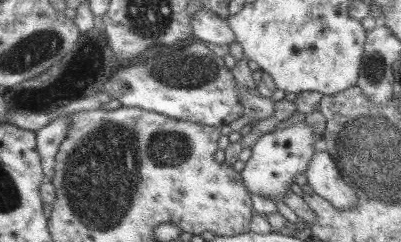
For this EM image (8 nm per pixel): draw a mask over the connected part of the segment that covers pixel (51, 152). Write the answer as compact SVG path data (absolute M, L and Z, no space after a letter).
M72 114L55 118L49 125L37 132L38 150L42 158L44 172L49 181L52 181L52 177L55 175L57 155L71 126Z

